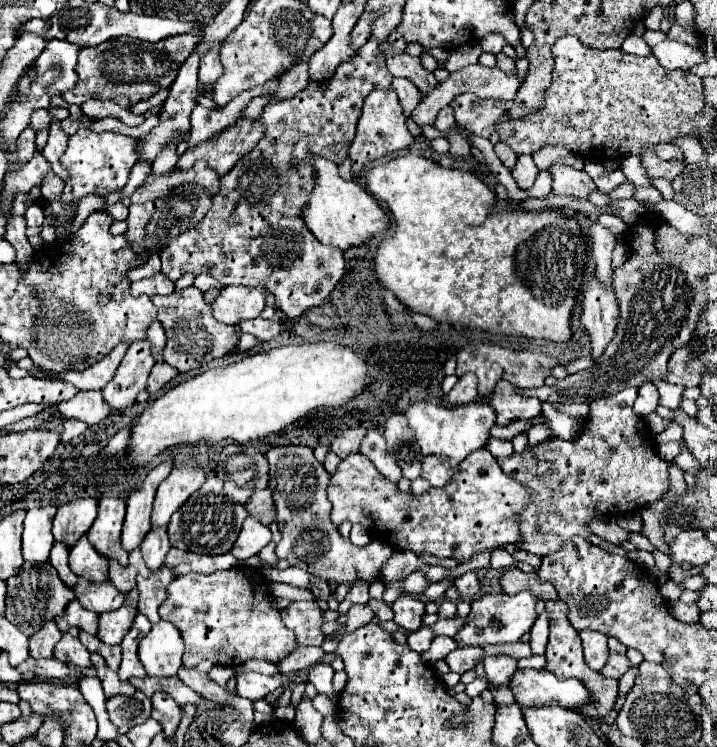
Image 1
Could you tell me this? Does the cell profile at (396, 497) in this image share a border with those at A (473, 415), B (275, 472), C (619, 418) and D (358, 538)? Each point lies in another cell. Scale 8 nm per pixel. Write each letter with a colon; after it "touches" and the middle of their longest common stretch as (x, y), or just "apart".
A: touches (471, 453)
B: touches (330, 503)
C: touches (522, 485)
D: touches (366, 529)

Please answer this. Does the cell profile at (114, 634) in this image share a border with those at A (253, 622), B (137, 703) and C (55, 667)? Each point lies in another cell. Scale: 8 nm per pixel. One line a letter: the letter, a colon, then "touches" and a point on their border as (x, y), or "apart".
A: apart
B: apart
C: apart

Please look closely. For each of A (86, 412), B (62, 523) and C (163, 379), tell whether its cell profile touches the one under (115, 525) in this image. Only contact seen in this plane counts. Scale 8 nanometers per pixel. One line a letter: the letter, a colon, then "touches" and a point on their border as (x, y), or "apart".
A: apart
B: touches (94, 518)
C: apart

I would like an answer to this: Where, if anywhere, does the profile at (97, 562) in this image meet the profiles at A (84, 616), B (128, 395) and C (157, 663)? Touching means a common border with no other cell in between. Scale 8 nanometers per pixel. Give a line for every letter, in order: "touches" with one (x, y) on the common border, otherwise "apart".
A: apart
B: apart
C: apart

